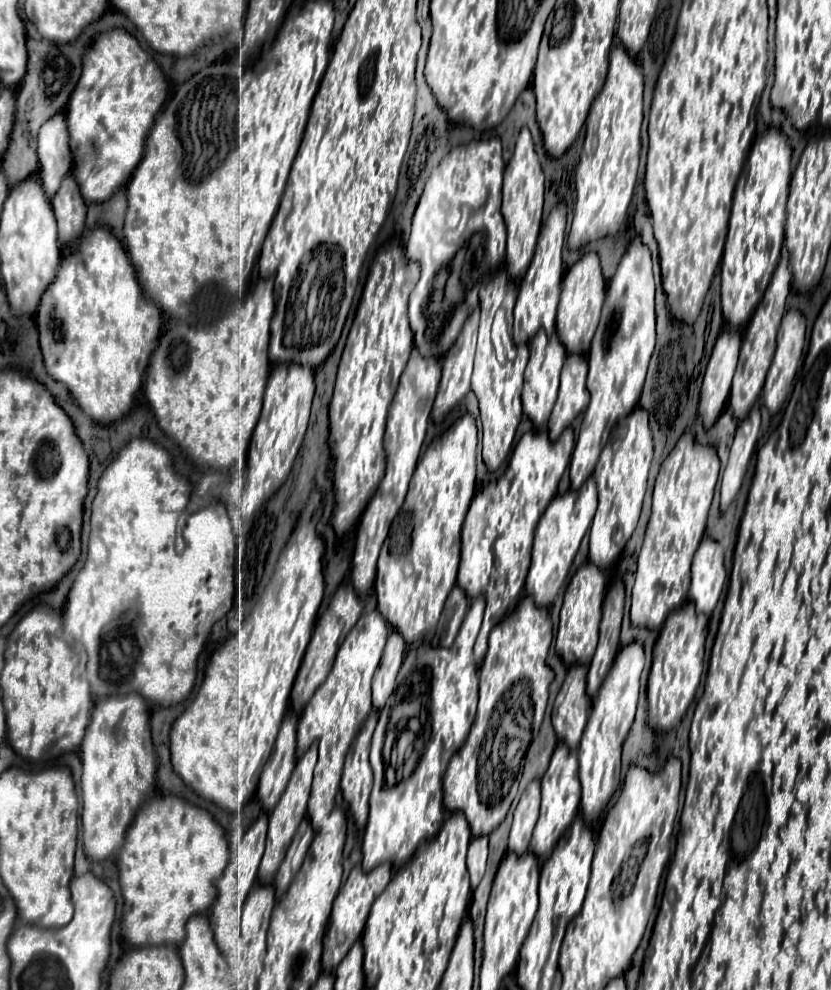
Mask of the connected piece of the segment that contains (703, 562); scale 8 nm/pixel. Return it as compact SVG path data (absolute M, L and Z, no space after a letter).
M703 537L693 557L689 589L689 597L693 599L697 613L711 615L721 597L725 579L727 571L723 565L723 547L715 539Z

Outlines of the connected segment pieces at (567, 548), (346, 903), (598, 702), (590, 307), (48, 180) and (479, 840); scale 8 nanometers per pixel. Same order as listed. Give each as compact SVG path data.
M591 476L583 486L577 490L569 490L563 495L557 495L545 513L541 515L537 529L535 529L535 539L533 539L533 553L531 553L531 567L525 581L525 593L535 599L537 605L551 605L561 589L561 585L567 579L569 567L573 563L573 557L579 549L579 543L583 535L587 533L593 515L598 506L597 485Z
M381 863L377 869L373 869L371 873L363 873L361 867L353 867L345 885L341 887L341 891L335 897L333 903L333 911L331 911L331 919L329 919L329 929L325 933L323 939L323 959L321 959L321 967L325 971L335 971L335 967L341 963L341 959L347 955L349 947L361 937L369 909L373 905L373 901L383 893L383 889L387 887L387 883L391 881L391 865L389 863Z
M631 641L629 645L621 647L617 661L613 661L613 669L609 669L609 677L605 677L605 685L601 685L601 693L597 693L593 699L591 715L579 743L579 779L583 789L581 813L587 823L595 821L601 815L611 795L621 785L621 745L635 719L643 663L645 655L639 641Z
M589 251L575 265L569 267L561 283L561 299L557 309L557 335L565 345L567 353L579 353L579 355L589 353L589 343L599 323L603 299L605 299L605 279L601 275L599 257L597 253Z
M57 113L41 125L39 133L39 175L45 187L47 197L53 197L59 189L61 177L69 171L71 153L69 153L69 131L65 129L65 113Z
M473 837L467 851L467 869L471 877L471 889L475 889L485 873L487 863L487 837Z

